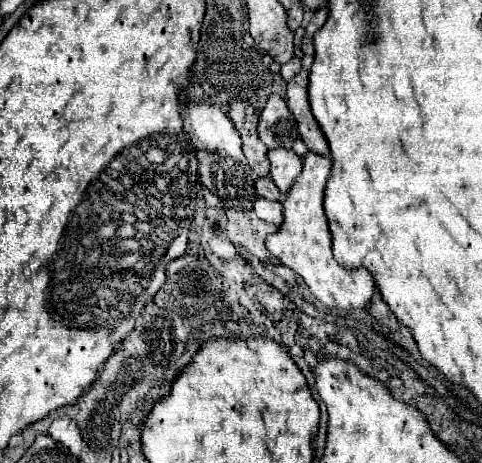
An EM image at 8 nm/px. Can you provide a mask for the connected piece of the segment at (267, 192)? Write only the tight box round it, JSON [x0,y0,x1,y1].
[254,177,280,201]

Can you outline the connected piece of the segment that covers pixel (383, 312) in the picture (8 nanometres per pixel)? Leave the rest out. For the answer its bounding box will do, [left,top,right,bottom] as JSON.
[368,291,400,331]

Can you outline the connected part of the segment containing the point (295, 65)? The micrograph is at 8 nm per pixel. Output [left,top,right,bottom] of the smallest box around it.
[280,57,302,81]

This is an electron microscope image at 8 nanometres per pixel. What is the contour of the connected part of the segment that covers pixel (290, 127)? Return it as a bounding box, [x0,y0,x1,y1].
[258,95,298,149]

